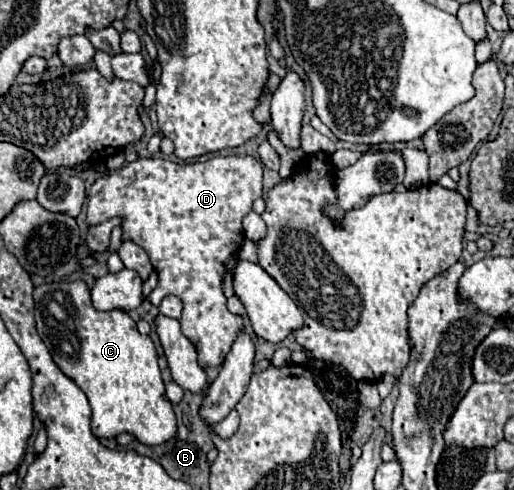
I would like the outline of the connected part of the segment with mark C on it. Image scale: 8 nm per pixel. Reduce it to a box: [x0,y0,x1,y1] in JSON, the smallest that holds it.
[33,279,177,445]

